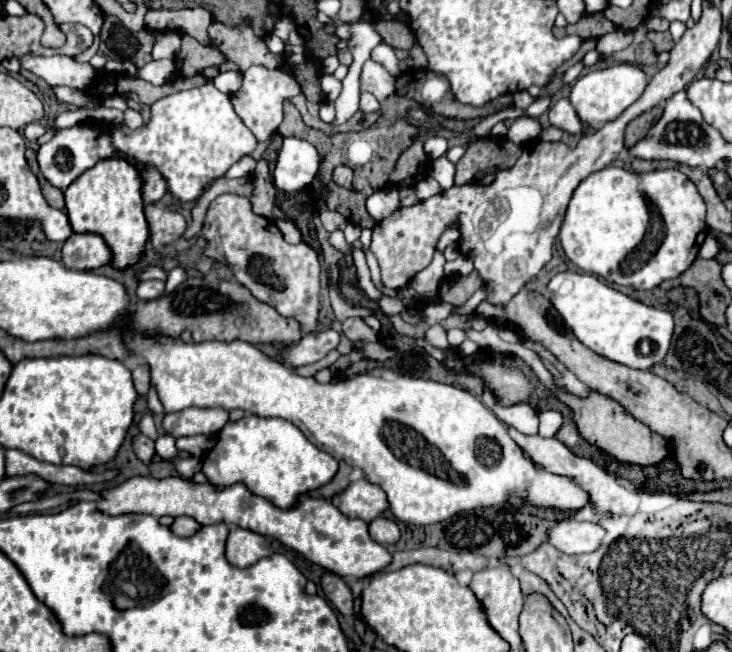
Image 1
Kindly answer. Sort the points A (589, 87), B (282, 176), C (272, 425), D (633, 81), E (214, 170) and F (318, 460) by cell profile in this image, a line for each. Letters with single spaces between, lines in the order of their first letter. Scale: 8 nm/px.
A D
B
C F
E

